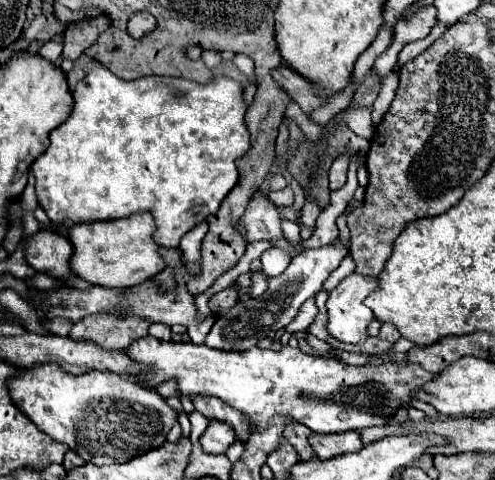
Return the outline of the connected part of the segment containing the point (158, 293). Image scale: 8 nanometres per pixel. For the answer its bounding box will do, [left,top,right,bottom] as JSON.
[45,249,215,343]

